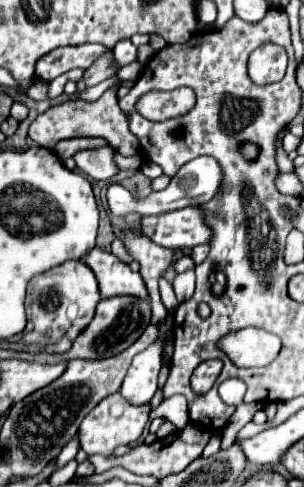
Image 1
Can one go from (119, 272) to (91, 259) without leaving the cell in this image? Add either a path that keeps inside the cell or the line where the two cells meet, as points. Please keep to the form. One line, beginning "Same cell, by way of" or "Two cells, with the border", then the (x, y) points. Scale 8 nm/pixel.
Same cell, by way of (115, 276)

